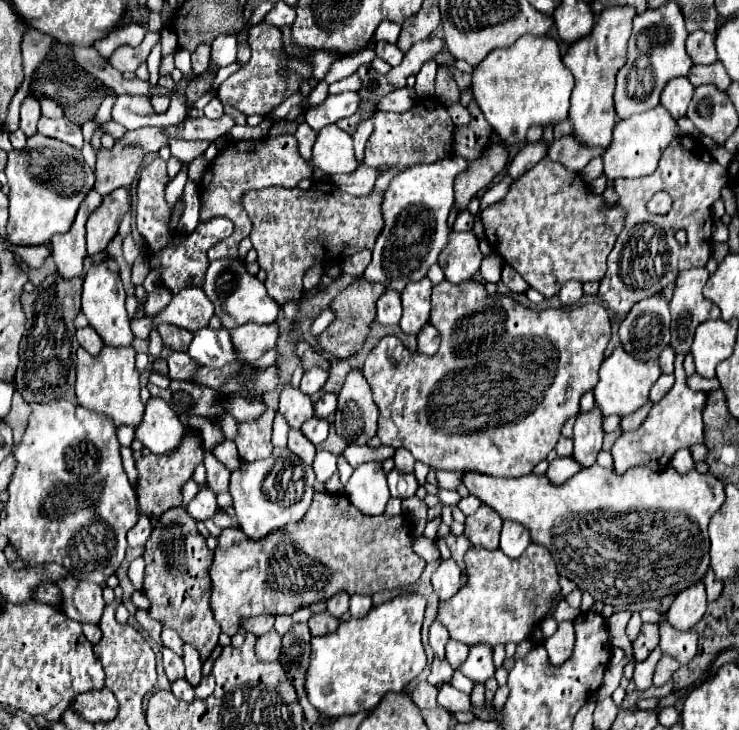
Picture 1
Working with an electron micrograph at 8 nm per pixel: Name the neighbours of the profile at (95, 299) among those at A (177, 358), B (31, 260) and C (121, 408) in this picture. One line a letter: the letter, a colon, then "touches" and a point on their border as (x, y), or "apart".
A: apart
B: apart
C: touches (118, 346)

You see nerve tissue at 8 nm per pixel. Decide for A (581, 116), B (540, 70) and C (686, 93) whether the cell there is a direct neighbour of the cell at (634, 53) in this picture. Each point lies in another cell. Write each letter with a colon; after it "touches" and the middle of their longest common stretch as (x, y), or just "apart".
A: touches (621, 67)
B: apart
C: touches (667, 83)

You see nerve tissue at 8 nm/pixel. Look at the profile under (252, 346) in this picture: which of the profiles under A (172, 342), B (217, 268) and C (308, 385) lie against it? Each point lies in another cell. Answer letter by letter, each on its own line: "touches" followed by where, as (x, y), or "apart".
A: apart
B: touches (253, 322)
C: apart

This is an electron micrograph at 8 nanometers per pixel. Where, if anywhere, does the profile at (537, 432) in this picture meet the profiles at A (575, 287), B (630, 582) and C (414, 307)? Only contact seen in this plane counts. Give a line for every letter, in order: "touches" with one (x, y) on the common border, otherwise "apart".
A: touches (571, 306)
B: touches (495, 475)
C: touches (430, 303)

